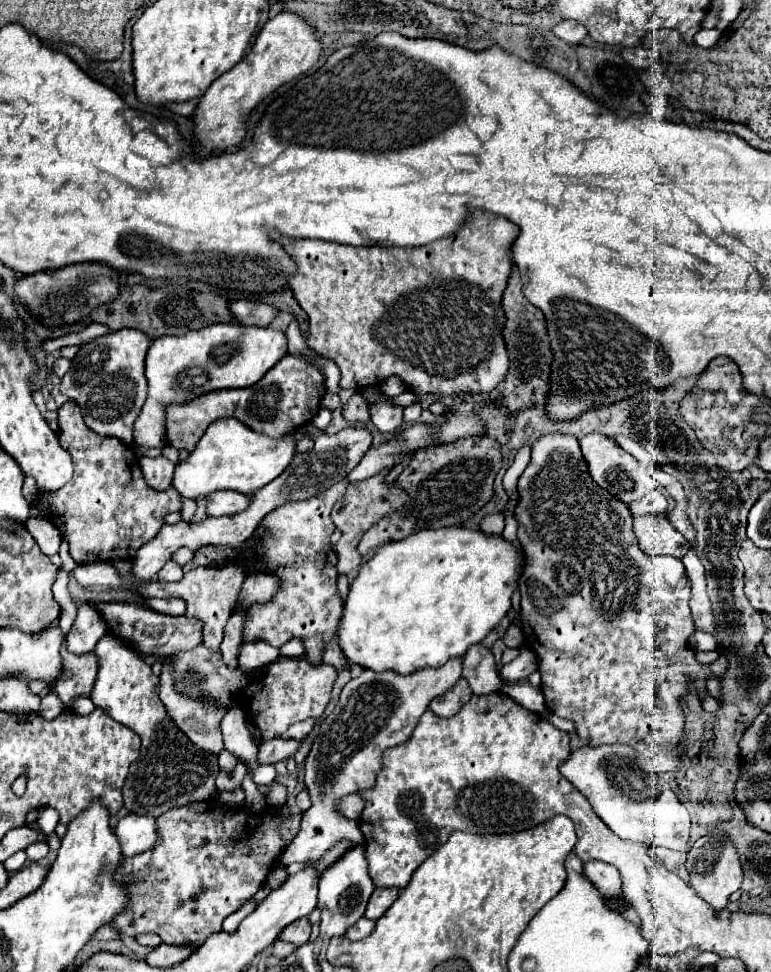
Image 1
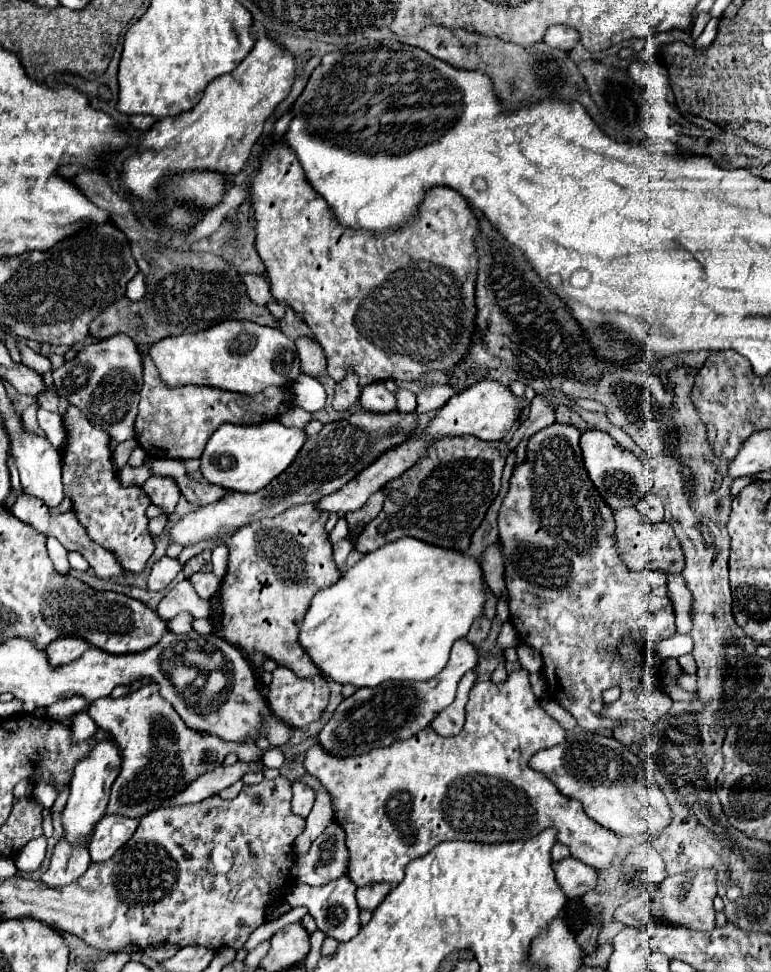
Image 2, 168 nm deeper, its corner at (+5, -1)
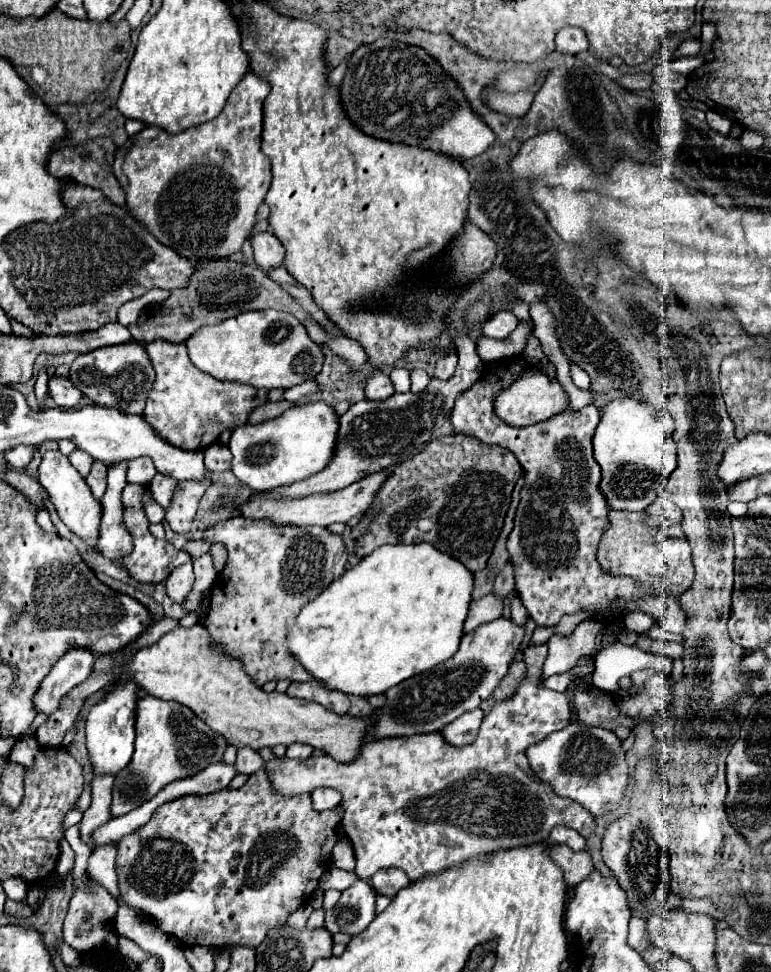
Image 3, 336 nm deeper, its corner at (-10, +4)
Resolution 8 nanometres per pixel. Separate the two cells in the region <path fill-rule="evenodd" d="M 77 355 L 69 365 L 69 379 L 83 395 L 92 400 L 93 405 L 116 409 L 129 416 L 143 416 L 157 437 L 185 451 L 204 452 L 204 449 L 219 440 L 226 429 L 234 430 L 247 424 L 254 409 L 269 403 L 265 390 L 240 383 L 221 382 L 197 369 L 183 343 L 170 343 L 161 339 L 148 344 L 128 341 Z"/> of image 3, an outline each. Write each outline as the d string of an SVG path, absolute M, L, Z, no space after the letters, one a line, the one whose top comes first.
M156 339L145 344L156 370L156 380L144 408L144 420L156 436L185 451L202 451L219 440L226 429L237 429L249 422L252 411L266 405L268 395L249 385L221 382L197 369L190 360L186 345Z
M128 341L77 355L69 365L69 379L83 395L92 400L93 405L116 409L129 416L143 416L148 395L156 380L156 370L145 344Z

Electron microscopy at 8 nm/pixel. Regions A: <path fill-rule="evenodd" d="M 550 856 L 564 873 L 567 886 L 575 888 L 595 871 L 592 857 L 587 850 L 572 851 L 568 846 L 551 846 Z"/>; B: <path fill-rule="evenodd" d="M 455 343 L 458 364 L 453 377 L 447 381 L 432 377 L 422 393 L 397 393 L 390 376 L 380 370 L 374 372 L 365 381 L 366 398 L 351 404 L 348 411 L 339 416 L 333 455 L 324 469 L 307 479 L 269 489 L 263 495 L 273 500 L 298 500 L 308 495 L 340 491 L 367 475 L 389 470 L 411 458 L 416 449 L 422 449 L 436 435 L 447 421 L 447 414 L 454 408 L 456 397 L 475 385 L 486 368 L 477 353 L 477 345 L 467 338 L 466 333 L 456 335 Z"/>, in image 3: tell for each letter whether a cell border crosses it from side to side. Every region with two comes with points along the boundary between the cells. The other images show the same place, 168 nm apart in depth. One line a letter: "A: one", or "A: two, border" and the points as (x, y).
A: one
B: two, border (396, 392), (383, 400), (365, 399)

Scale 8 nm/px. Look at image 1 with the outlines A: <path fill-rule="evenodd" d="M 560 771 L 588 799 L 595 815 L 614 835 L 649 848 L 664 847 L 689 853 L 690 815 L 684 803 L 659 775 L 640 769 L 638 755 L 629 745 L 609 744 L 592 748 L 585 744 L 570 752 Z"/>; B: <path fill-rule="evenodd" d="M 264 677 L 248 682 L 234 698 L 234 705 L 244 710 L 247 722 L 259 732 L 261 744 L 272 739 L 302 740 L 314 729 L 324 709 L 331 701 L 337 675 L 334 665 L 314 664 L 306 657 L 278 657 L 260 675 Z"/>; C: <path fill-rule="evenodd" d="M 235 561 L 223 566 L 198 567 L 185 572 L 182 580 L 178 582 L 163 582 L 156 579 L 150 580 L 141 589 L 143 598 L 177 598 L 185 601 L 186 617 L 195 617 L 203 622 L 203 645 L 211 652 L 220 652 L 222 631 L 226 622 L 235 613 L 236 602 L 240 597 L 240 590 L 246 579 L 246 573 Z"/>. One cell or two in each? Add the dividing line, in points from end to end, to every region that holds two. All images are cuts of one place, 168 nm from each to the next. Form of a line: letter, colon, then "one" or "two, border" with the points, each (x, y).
A: one
B: one
C: one

